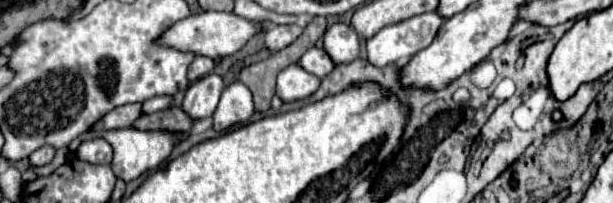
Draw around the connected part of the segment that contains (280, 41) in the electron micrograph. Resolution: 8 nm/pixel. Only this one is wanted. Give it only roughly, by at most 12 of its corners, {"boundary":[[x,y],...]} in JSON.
{"boundary":[[277,25],[265,33],[265,47],[285,49],[303,33],[301,25]]}

